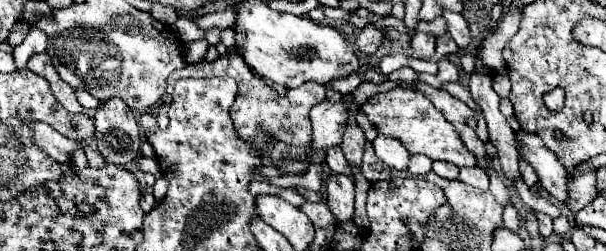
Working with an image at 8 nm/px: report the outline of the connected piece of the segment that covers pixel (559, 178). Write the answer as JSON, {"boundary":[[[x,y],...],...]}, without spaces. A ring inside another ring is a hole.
{"boundary":[[[519,132],[521,142],[523,142],[523,158],[537,170],[539,182],[543,188],[547,188],[547,192],[559,200],[559,202],[567,202],[567,180],[569,174],[565,170],[565,166],[561,164],[561,160],[557,158],[555,152],[547,150],[543,146],[543,142],[539,138],[535,138],[533,134],[527,132]]]}

